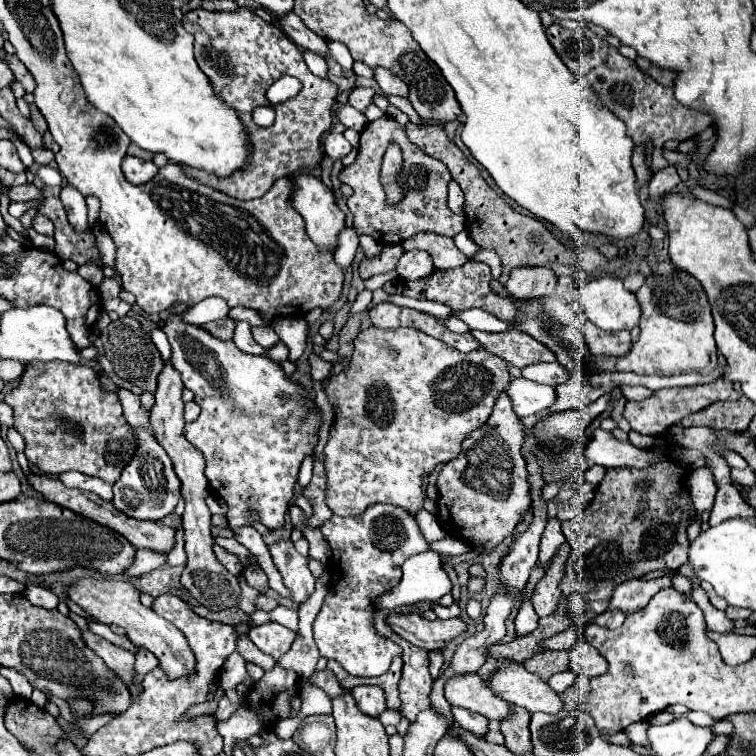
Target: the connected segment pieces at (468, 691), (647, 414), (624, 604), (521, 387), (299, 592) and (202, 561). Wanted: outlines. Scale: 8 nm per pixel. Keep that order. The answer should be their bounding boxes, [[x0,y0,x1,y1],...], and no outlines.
[[445,674,509,720],[625,384,743,434],[609,578,671,616],[507,378,555,418],[269,540,315,604],[151,362,241,612]]

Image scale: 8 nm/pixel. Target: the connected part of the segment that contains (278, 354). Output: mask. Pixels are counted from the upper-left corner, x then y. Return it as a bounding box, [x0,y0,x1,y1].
[267,342,289,362]

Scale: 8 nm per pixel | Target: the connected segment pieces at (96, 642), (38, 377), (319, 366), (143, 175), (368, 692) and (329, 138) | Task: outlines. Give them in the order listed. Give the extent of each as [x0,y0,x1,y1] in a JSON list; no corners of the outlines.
[[81,630,135,682],[5,362,139,484],[307,350,333,380],[123,156,157,184],[353,688,387,716],[323,132,351,160]]

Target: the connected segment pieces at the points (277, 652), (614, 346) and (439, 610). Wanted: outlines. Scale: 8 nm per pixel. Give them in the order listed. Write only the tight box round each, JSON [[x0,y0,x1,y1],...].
[[249,622,295,658],[583,320,631,356],[431,602,461,620]]

